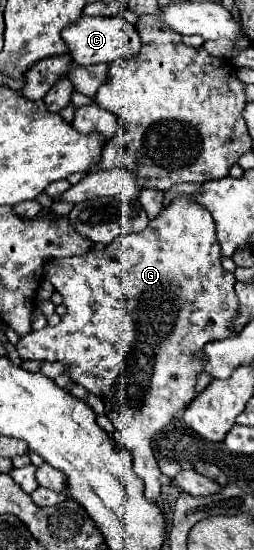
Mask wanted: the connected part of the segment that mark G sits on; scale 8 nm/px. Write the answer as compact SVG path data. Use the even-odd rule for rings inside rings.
M182 193L176 199L172 199L172 203L168 207L162 209L162 213L152 219L148 223L148 227L140 233L124 233L120 237L116 237L116 241L112 241L110 245L106 245L104 249L90 249L88 253L82 253L78 257L64 257L64 259L50 259L44 263L44 277L54 285L54 289L64 297L64 305L66 305L66 317L62 317L62 321L56 327L44 327L40 331L32 331L30 335L22 337L16 345L16 351L20 355L20 359L44 359L44 361L62 361L66 363L66 375L72 377L74 383L86 387L90 393L98 395L104 401L106 407L106 415L110 417L110 421L114 423L116 431L114 431L114 441L118 445L122 445L134 461L134 473L136 477L140 477L146 485L146 499L148 501L156 501L160 497L160 489L162 489L162 471L156 463L154 451L150 447L150 439L156 431L160 431L164 425L170 423L170 419L184 409L192 399L194 399L194 385L196 385L196 377L200 375L200 361L196 359L196 353L202 351L202 347L210 341L220 341L226 337L232 337L232 317L238 311L238 301L234 295L234 283L236 277L234 273L224 271L222 267L222 253L220 253L220 243L216 239L216 225L212 215L208 213L208 209L204 209L202 205L198 205L194 199L194 195Z

